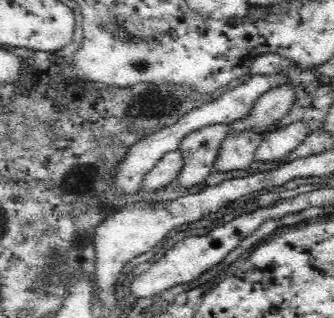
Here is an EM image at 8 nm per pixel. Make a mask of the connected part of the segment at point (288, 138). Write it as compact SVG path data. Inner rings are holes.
M298 121L281 129L269 130L255 152L255 160L272 162L285 156L302 143L308 134L308 123Z

